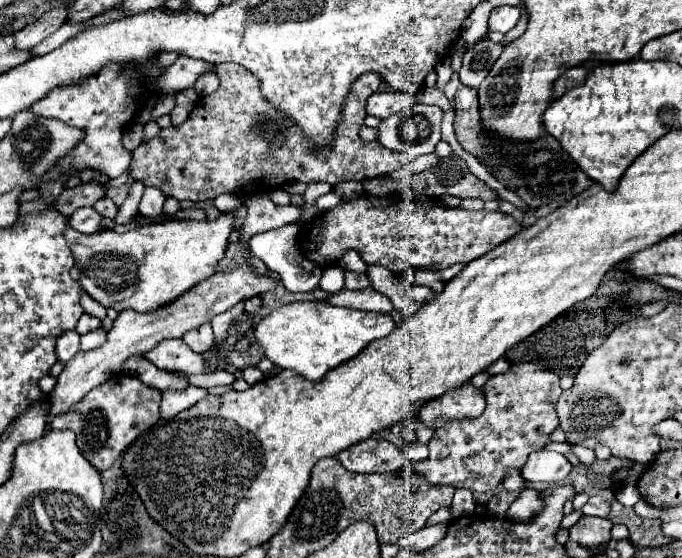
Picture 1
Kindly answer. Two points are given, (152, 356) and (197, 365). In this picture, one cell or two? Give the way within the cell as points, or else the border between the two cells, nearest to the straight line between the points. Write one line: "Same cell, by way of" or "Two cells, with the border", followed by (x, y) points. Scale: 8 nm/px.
Same cell, by way of (174, 349), (188, 356)

